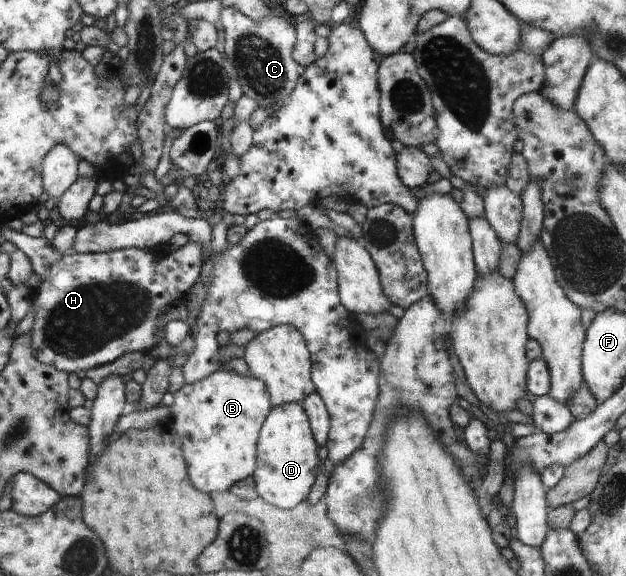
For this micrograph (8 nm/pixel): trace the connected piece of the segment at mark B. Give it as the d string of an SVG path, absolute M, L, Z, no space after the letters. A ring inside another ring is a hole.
M221 369L174 394L172 422L183 446L188 475L198 489L215 497L255 473L263 423L272 411L271 395L261 379Z

